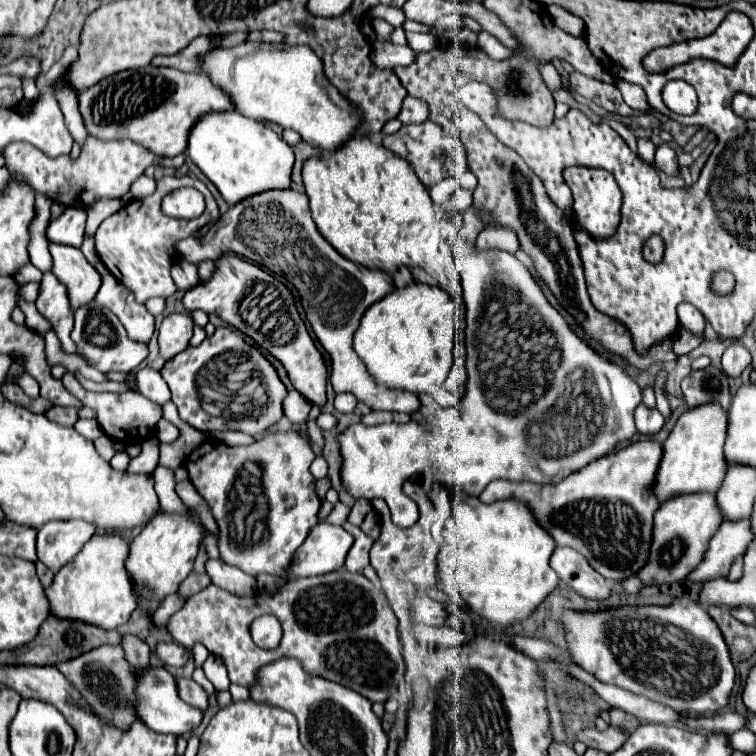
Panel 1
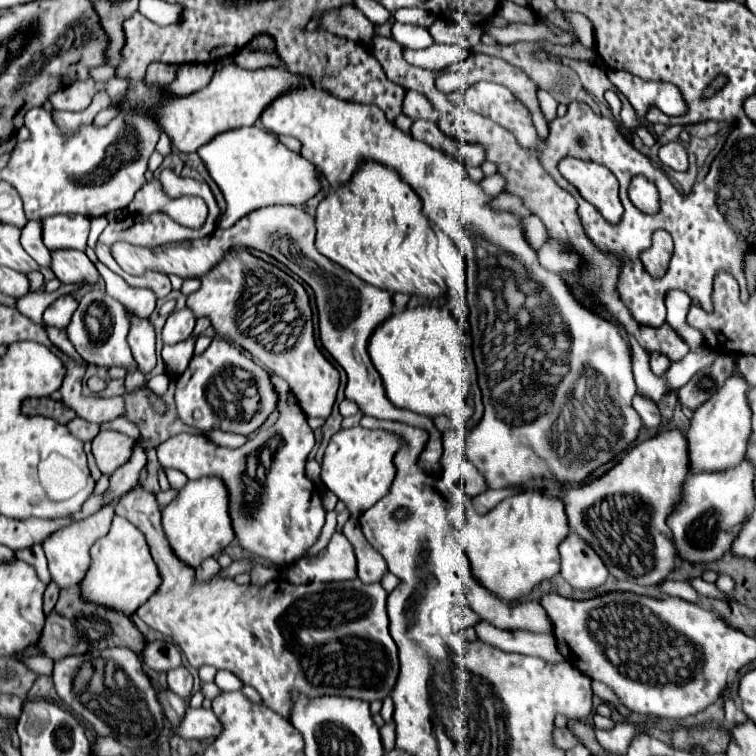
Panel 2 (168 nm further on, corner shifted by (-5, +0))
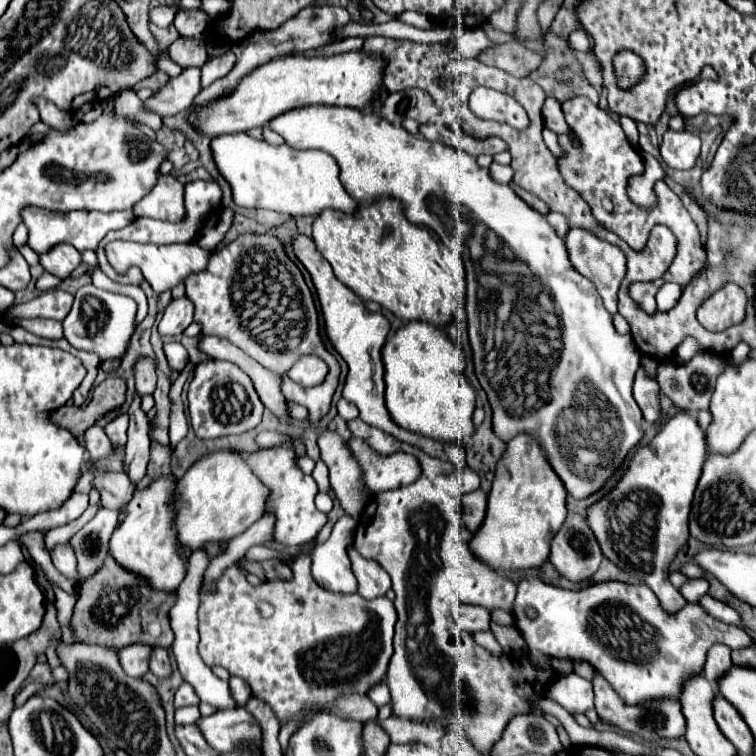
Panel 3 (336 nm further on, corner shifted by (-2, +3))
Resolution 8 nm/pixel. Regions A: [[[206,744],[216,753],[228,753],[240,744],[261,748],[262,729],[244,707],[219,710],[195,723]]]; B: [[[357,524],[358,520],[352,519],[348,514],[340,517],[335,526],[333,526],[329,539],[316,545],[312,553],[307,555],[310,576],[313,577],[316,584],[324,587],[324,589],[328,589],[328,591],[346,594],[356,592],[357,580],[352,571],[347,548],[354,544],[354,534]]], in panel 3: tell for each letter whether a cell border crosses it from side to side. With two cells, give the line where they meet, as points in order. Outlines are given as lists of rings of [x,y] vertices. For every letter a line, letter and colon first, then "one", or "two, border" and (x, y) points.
A: one
B: one

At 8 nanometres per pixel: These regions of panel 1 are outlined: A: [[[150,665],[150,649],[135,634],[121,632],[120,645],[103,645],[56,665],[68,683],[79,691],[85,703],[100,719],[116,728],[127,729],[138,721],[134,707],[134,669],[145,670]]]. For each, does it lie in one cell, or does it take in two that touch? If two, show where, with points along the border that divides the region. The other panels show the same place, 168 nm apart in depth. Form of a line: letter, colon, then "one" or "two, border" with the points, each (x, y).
A: two, border (120, 644), (125, 659), (134, 668)

